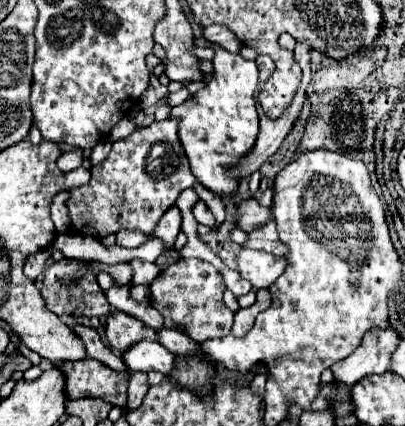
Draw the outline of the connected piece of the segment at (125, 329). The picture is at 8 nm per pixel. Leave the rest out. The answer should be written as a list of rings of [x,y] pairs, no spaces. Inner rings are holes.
[[[113,311],[109,315],[107,325],[105,325],[105,333],[107,333],[107,339],[109,339],[111,347],[117,349],[119,353],[123,353],[127,347],[131,347],[133,343],[137,343],[141,339],[157,341],[157,331],[155,329],[151,329],[143,321],[131,317],[123,311]]]

